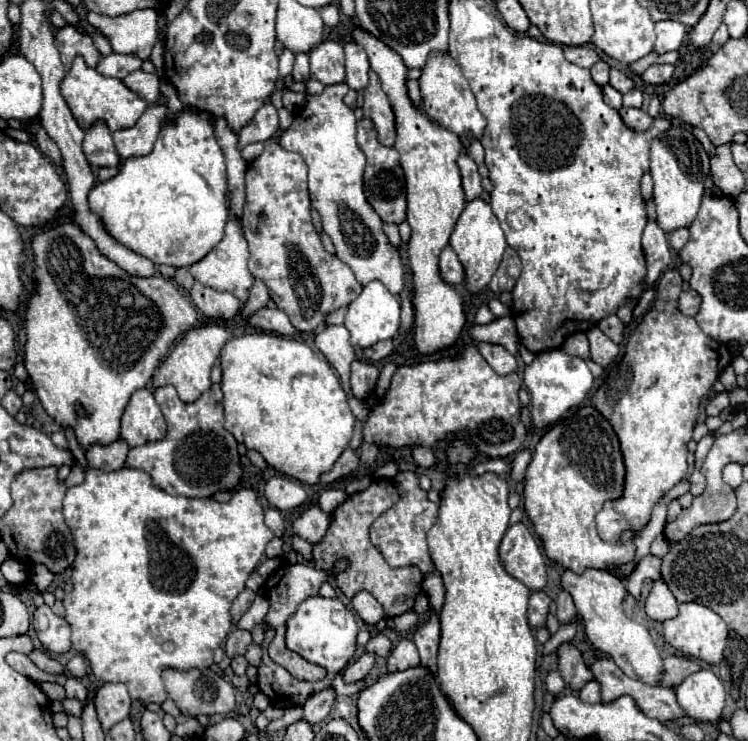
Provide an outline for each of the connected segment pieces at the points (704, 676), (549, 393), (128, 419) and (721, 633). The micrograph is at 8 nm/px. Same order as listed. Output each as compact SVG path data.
M699 670L677 686L677 700L685 714L693 720L715 722L725 708L725 686L711 670Z
M547 350L535 356L531 366L525 366L523 382L531 394L531 416L537 430L555 424L565 417L571 408L579 406L593 388L593 374L583 358L569 356L563 350Z
M149 388L137 390L121 418L121 438L129 446L143 446L147 442L163 440L167 434L165 418Z
M679 604L679 616L673 620L663 622L663 632L667 642L681 650L683 654L695 656L699 660L705 660L709 664L719 664L723 660L723 650L729 638L729 628L723 622L721 616L717 616L713 610L701 606L701 604Z

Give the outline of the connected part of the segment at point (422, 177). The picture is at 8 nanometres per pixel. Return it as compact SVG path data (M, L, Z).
M363 30L353 32L357 44L361 44L369 56L371 70L379 76L385 94L391 100L397 118L397 142L395 150L401 154L401 166L405 170L407 182L407 222L411 226L411 242L407 242L407 256L413 280L413 310L415 310L415 326L413 326L413 342L415 350L421 356L435 354L455 346L459 340L467 316L463 308L463 296L439 278L439 250L449 244L451 232L459 214L465 208L465 194L461 188L461 176L457 168L457 156L461 152L459 136L431 122L421 110L417 110L405 88L407 68L397 52L385 46L381 40L373 38Z

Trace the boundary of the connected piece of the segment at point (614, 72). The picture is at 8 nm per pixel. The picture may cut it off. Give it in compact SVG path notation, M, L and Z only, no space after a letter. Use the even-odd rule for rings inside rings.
M611 68L609 84L611 84L615 90L619 90L621 94L625 94L625 92L629 92L629 90L633 88L633 82L631 82L623 72L619 72L617 68Z

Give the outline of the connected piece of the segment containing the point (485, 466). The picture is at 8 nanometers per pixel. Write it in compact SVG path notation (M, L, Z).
M495 458L495 460L485 460L485 462L477 464L473 468L473 472L475 474L483 474L485 470L491 470L495 474L503 474L503 472L507 472L507 468L509 468L509 462L505 458Z

